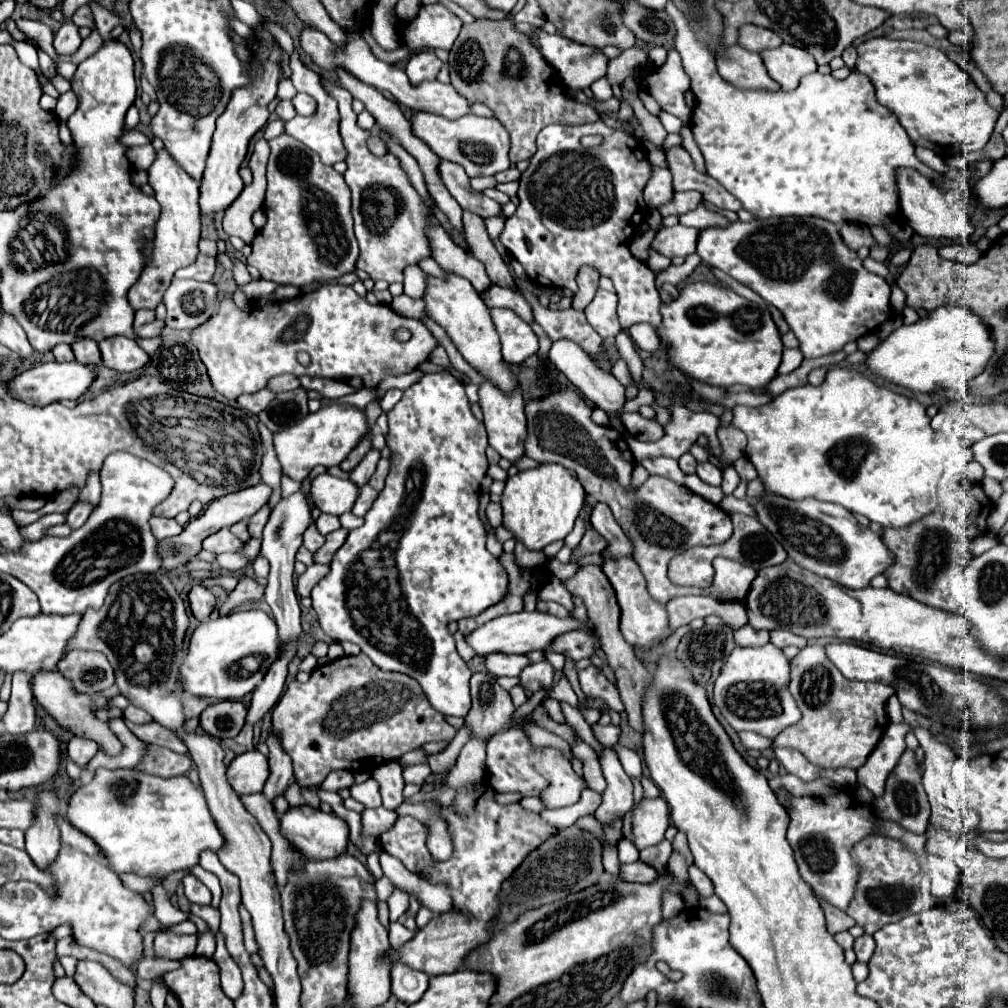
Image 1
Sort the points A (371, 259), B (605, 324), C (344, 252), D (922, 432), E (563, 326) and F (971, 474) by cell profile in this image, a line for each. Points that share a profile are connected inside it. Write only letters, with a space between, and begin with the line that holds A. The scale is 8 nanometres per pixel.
A
B
C
D F
E

